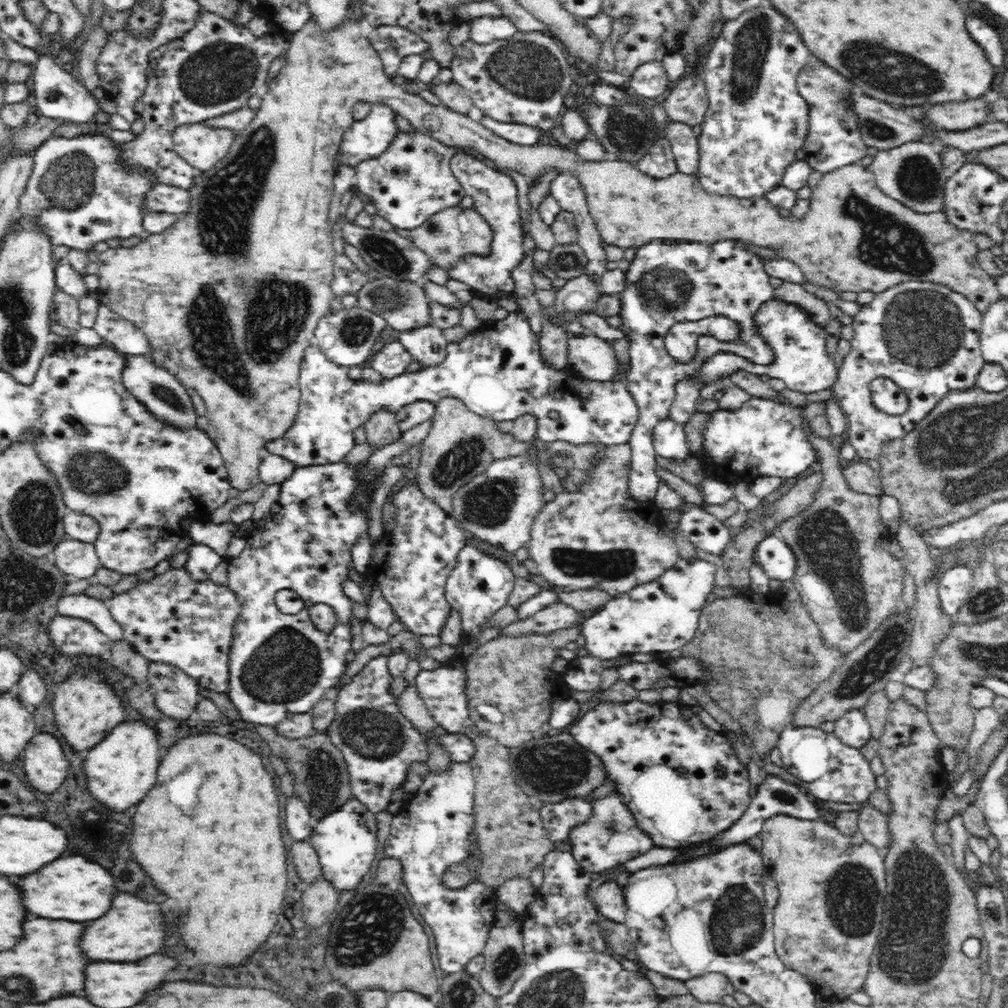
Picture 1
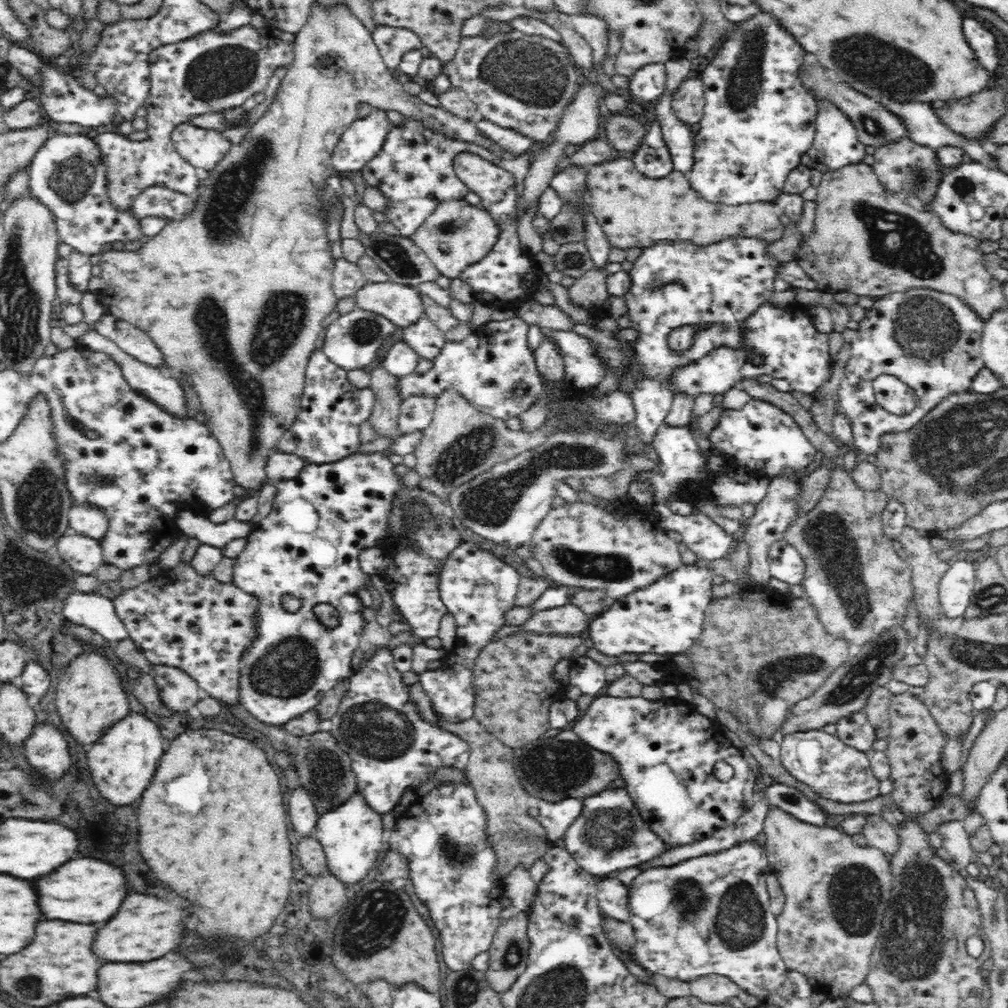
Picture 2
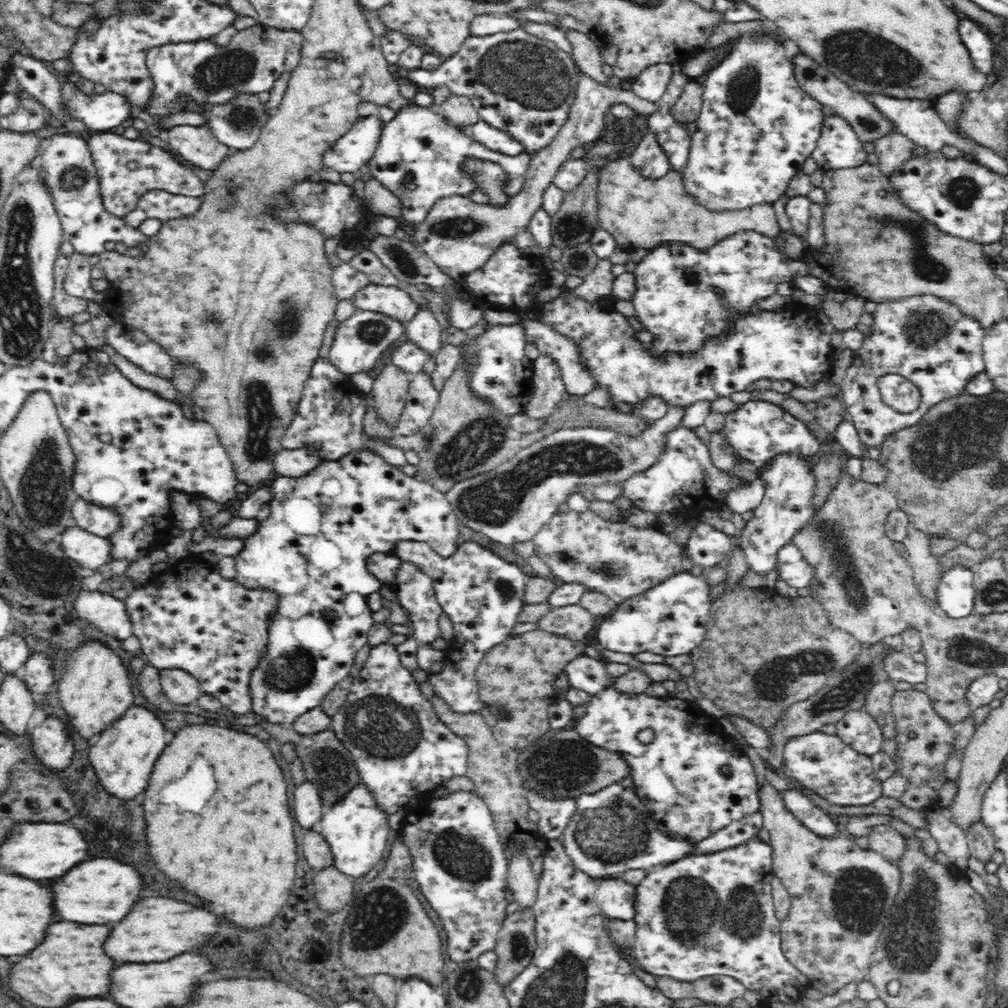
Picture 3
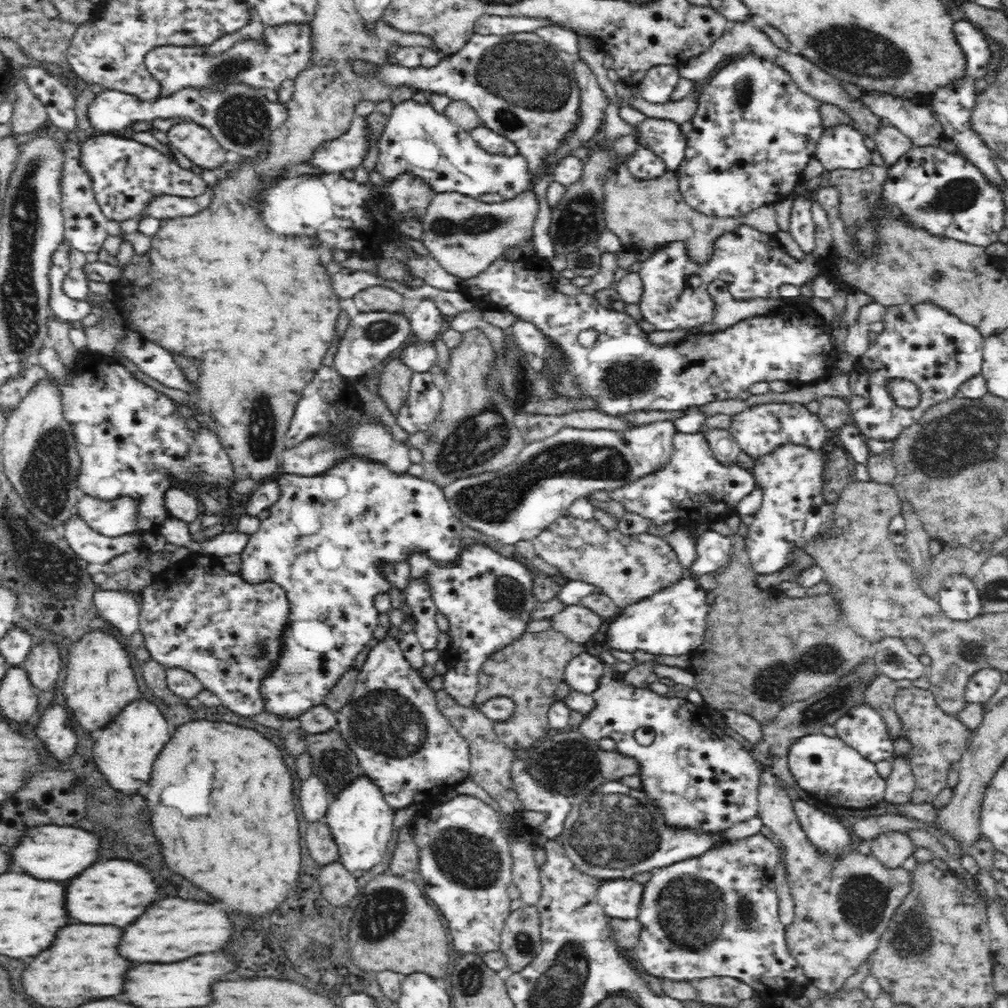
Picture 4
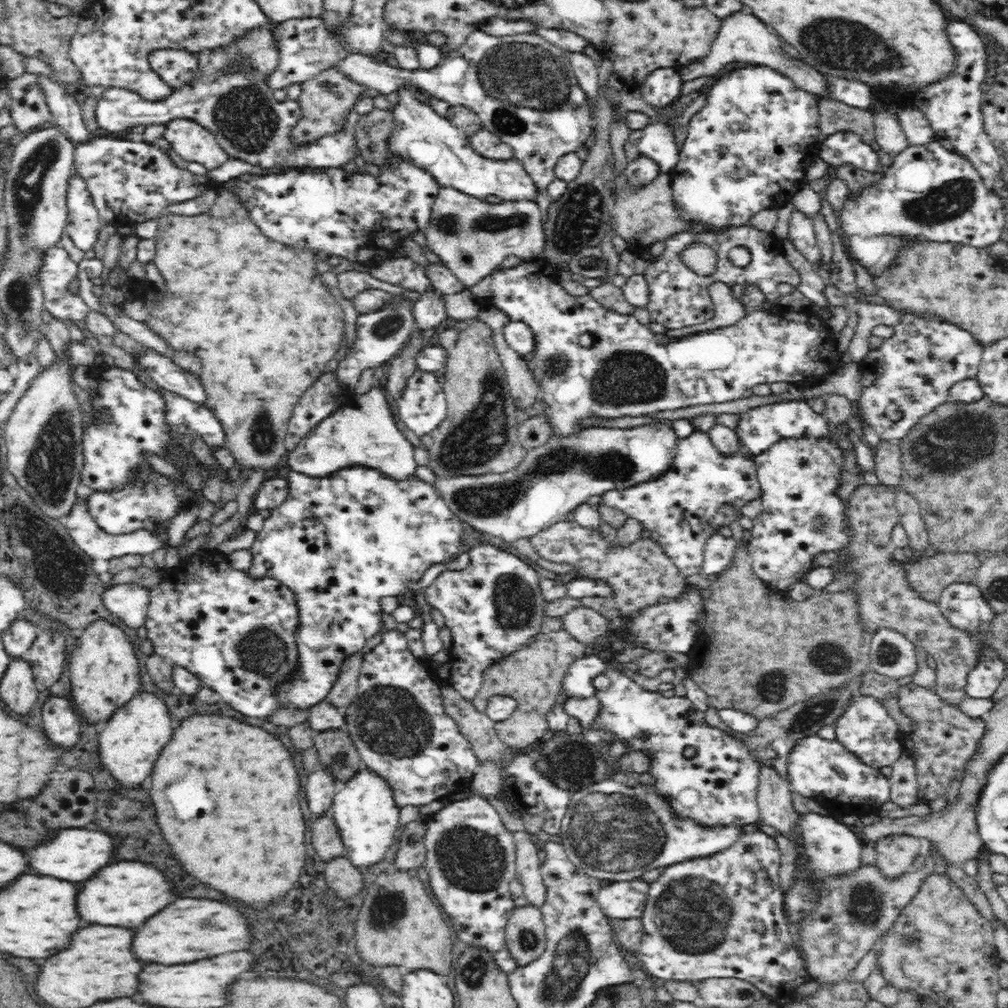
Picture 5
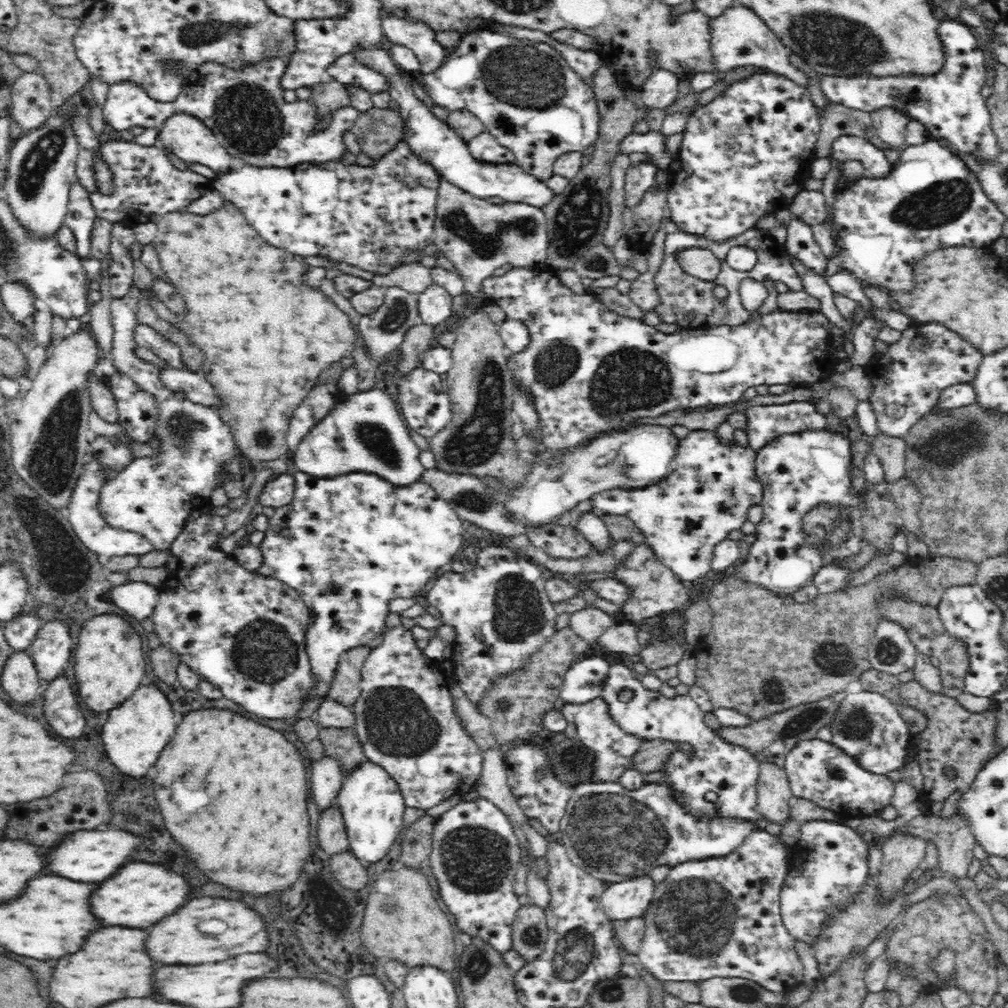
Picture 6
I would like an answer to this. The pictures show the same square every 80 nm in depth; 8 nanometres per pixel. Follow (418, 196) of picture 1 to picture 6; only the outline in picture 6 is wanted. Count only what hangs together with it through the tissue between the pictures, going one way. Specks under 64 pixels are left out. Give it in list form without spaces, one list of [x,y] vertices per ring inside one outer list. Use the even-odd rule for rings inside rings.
[[[383,43],[383,46],[377,48],[356,48],[350,52],[358,65],[372,70],[374,73],[382,75],[388,81],[388,92],[391,100],[398,103],[399,112],[405,119],[407,125],[407,134],[404,136],[408,140],[408,145],[414,149],[422,161],[428,161],[434,165],[440,177],[449,180],[451,184],[476,196],[477,198],[498,197],[504,199],[506,203],[522,203],[535,206],[535,208],[544,208],[557,196],[542,179],[536,178],[533,174],[528,174],[520,165],[515,162],[512,164],[486,164],[471,157],[468,151],[467,143],[458,137],[456,132],[452,131],[446,122],[439,120],[431,112],[428,102],[421,102],[414,96],[411,87],[412,80],[408,80],[402,70],[396,66],[393,56],[389,51],[389,44]]]

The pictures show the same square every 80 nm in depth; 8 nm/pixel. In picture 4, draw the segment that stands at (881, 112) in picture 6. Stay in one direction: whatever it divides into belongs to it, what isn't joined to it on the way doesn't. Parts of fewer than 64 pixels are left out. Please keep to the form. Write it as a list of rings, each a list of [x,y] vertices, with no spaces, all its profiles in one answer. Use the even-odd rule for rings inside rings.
[[[882,121],[880,130],[876,130],[873,139],[886,167],[896,162],[902,154],[913,147],[912,141],[902,131],[890,124],[884,126]]]

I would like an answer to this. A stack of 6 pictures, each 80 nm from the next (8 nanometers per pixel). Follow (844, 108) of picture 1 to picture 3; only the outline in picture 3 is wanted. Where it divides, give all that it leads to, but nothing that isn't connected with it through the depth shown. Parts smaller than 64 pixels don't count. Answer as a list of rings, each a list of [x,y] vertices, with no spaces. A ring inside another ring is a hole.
[[[826,114],[821,137],[811,157],[825,172],[858,168],[866,163],[868,152],[853,127],[836,114]]]

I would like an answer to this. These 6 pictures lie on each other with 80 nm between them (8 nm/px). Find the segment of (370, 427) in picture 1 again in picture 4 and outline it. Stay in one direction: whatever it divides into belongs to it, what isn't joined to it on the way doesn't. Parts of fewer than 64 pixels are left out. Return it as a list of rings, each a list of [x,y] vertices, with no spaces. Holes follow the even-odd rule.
[[[397,357],[386,363],[382,374],[379,376],[377,394],[395,417],[408,394],[414,373],[408,363],[404,363],[402,357]]]

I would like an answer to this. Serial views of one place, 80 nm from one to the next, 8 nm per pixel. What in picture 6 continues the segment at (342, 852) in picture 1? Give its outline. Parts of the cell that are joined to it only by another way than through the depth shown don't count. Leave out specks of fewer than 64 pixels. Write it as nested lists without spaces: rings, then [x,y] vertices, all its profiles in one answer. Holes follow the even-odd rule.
[[[369,760],[350,769],[338,794],[338,803],[348,829],[348,849],[366,864],[382,860],[407,825],[404,822],[407,805],[402,789],[380,763]]]

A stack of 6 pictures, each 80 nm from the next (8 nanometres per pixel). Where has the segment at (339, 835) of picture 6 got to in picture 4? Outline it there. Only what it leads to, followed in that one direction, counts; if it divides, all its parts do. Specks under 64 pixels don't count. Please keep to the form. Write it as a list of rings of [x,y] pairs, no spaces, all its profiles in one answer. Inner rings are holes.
[[[326,820],[308,824],[304,840],[308,842],[308,850],[314,862],[324,866],[339,860],[338,843]]]

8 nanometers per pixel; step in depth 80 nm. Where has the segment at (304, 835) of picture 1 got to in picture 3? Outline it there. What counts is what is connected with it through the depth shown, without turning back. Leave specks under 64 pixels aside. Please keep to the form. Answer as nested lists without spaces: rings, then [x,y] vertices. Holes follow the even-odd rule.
[[[308,781],[300,784],[294,792],[294,810],[296,810],[296,820],[302,826],[314,826],[318,820],[323,818],[322,812],[326,809],[324,799],[320,795],[320,787],[317,783]]]

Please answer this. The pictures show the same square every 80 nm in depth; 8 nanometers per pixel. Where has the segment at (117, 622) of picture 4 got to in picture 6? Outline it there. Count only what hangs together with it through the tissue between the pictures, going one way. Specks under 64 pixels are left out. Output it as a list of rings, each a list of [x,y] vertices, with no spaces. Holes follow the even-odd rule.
[[[130,581],[124,586],[116,586],[109,592],[109,600],[124,614],[136,620],[152,617],[160,599],[159,585]]]

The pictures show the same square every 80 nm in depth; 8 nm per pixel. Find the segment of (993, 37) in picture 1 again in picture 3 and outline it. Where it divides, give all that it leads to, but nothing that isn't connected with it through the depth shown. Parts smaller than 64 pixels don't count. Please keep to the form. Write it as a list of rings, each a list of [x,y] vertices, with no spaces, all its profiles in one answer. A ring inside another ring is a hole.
[[[962,20],[958,24],[958,34],[966,47],[976,73],[988,75],[993,70],[994,43],[988,32],[978,23]]]

